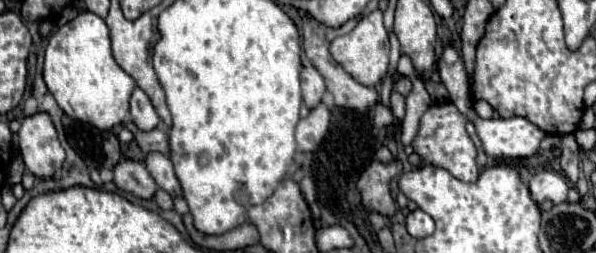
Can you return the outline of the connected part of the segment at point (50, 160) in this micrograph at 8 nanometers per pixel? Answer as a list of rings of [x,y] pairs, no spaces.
[[[39,112],[35,116],[25,118],[17,135],[27,172],[31,172],[35,178],[45,180],[53,178],[61,170],[65,162],[65,150],[59,144],[49,114]]]

